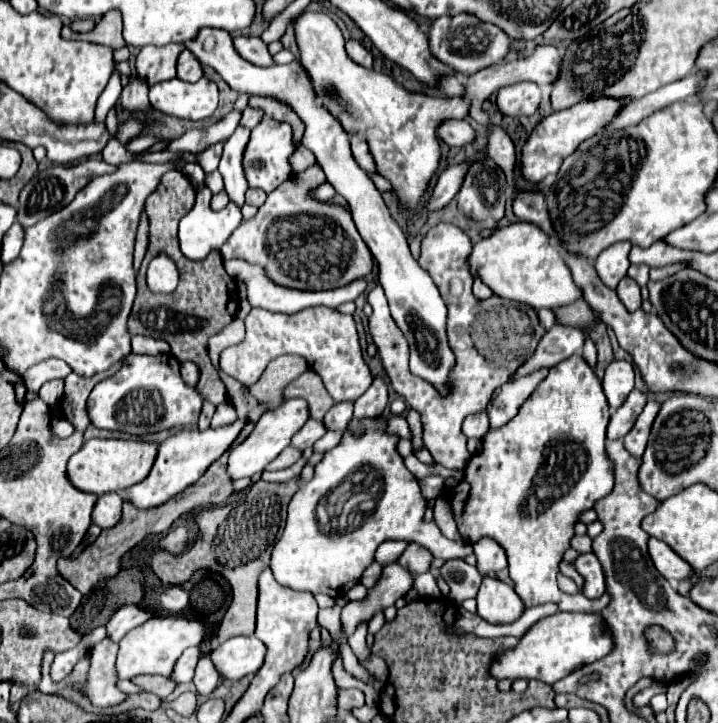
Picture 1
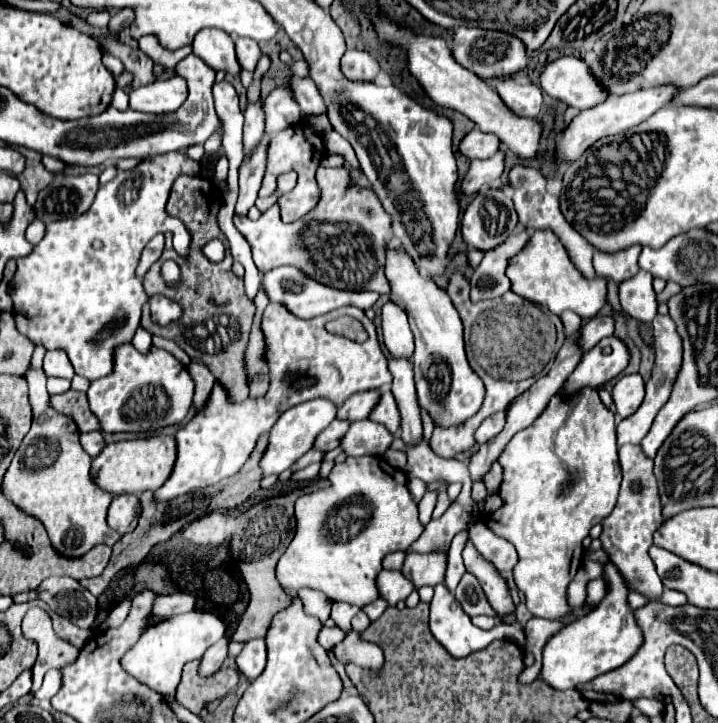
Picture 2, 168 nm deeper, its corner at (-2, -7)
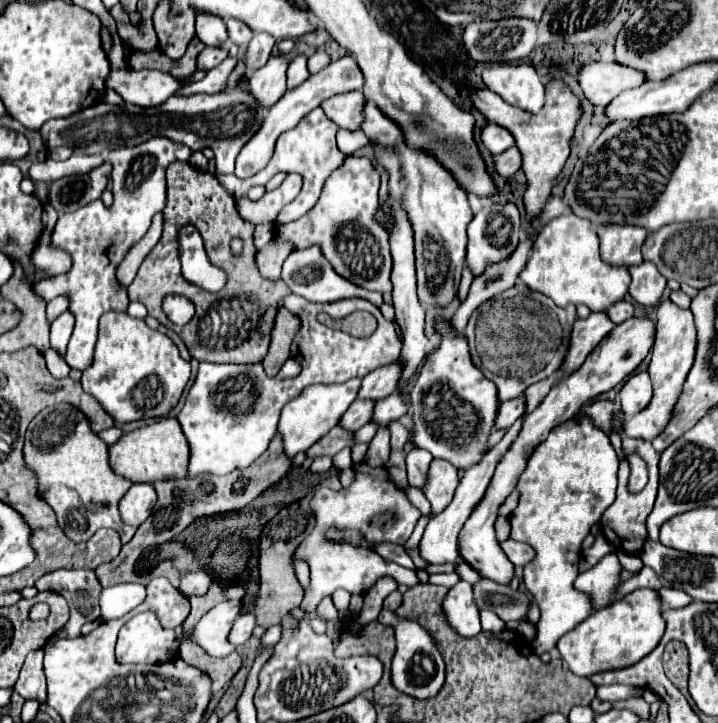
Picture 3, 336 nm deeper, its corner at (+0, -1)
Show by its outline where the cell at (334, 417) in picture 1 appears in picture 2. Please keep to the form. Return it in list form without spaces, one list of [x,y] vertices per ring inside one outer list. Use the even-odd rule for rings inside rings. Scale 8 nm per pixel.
[[[370,389],[370,391],[364,391],[364,393],[354,393],[352,397],[348,397],[348,401],[344,401],[344,405],[338,409],[338,417],[340,419],[348,419],[348,421],[360,421],[360,419],[366,419],[376,401],[380,401],[380,391],[376,389]]]

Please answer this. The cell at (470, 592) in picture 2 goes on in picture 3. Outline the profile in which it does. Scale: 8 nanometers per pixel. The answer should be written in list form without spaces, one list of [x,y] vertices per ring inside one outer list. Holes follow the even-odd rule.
[[[480,579],[472,585],[474,589],[474,603],[478,609],[492,609],[502,621],[512,621],[526,617],[526,609],[530,597],[520,591],[512,591],[510,587],[496,585],[490,579]]]

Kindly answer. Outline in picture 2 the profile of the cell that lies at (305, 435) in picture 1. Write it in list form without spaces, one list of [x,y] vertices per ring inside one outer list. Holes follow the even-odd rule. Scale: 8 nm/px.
[[[334,419],[316,439],[314,447],[316,449],[324,449],[324,451],[330,451],[330,449],[336,449],[340,445],[340,439],[346,435],[348,427],[352,423],[350,421],[342,421],[342,419]]]

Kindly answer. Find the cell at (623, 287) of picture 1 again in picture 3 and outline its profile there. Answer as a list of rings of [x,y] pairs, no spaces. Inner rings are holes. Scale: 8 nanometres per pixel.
[[[642,263],[638,267],[630,267],[632,283],[628,287],[628,295],[640,303],[642,307],[654,307],[660,303],[660,297],[666,289],[666,279],[658,273],[654,263]]]

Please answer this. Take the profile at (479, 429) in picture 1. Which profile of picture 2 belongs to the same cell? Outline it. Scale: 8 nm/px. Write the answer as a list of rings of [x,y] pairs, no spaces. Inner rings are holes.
[[[500,411],[500,413],[494,413],[492,417],[488,417],[476,431],[476,443],[486,443],[490,441],[492,437],[496,437],[506,425],[506,411]]]

